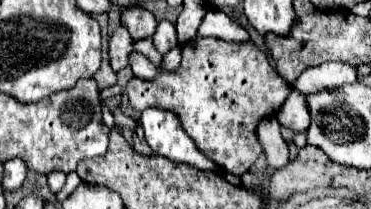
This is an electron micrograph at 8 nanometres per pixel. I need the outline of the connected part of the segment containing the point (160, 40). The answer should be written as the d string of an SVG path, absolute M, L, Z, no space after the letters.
M160 22L158 24L158 28L156 28L156 34L152 36L152 40L154 40L154 46L156 46L156 50L160 52L160 54L166 54L166 52L170 52L172 48L176 48L178 46L178 36L176 36L176 28L174 28L174 24L170 24L170 22Z

